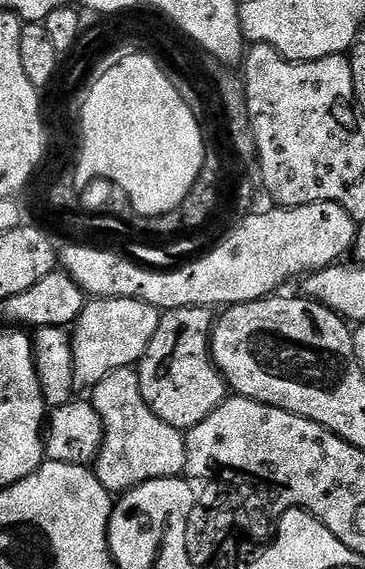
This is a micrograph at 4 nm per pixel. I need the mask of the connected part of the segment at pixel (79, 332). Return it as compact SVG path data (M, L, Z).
M91 298L83 305L83 313L73 325L73 386L76 390L90 390L113 370L138 365L140 358L149 350L153 334L157 334L160 309L140 300L129 298Z

